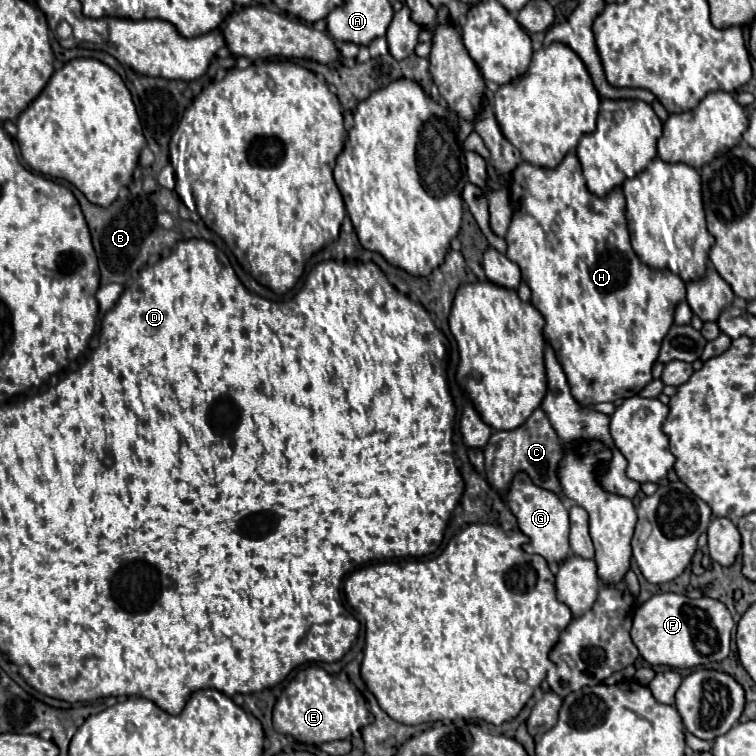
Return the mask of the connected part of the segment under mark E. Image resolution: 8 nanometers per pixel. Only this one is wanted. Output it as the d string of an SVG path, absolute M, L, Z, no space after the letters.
M308 666L300 670L284 688L272 713L276 732L288 734L304 744L324 744L344 738L361 737L360 730L370 724L370 720L372 714L367 702L355 686L350 681L343 681L328 674L320 666Z

